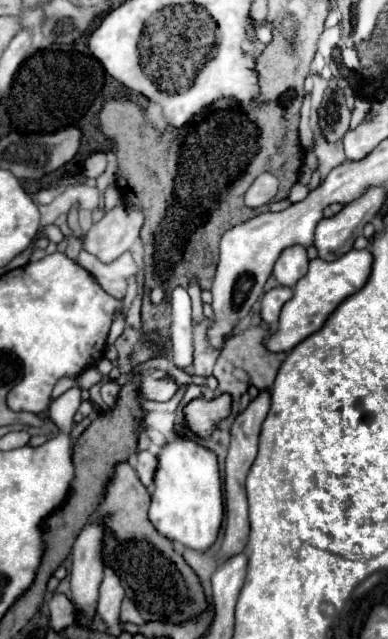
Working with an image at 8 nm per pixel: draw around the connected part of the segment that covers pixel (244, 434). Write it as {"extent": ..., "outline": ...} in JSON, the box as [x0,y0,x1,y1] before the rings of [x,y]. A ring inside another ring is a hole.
{"extent":[219,390,271,560],"outline":[[[263,390],[255,400],[251,400],[251,404],[247,406],[247,410],[243,410],[231,428],[231,444],[229,444],[229,452],[227,452],[227,460],[225,460],[225,508],[227,508],[227,526],[225,526],[225,534],[223,534],[223,542],[219,548],[219,560],[231,558],[235,554],[241,554],[245,550],[245,542],[249,536],[249,518],[247,518],[247,494],[245,494],[245,478],[249,474],[249,468],[257,456],[257,440],[259,440],[259,432],[261,432],[261,424],[265,420],[265,414],[269,412],[269,402],[271,396],[267,390]]]}

